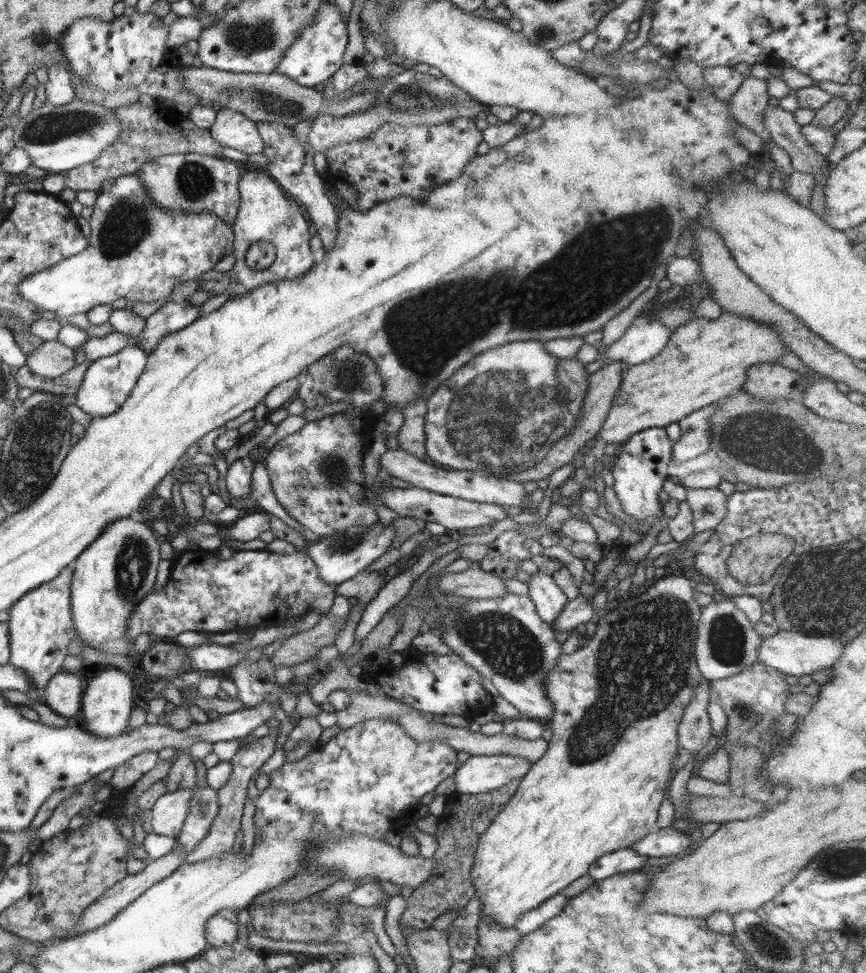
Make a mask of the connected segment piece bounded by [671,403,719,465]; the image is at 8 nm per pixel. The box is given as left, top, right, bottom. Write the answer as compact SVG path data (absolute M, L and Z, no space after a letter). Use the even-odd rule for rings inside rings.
M719 403L708 405L677 421L681 428L681 435L672 446L671 460L675 465L699 456L709 448L709 435L711 434L709 434L707 419L718 406Z

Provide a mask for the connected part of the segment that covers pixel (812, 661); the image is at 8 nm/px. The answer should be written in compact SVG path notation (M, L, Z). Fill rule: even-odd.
M779 629L770 636L761 637L757 645L756 662L781 674L799 677L833 666L842 652L843 644L829 636L803 636L801 633Z

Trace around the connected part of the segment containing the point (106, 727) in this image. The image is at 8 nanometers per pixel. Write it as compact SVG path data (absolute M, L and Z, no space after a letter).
M99 667L97 674L93 676L85 686L81 696L81 728L95 736L95 738L111 738L123 733L127 728L127 720L133 705L132 680L128 673L116 667Z

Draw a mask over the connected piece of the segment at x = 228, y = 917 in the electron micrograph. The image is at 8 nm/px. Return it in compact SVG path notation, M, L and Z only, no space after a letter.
M223 911L215 913L204 924L205 941L208 948L223 948L236 942L239 930L235 911Z

